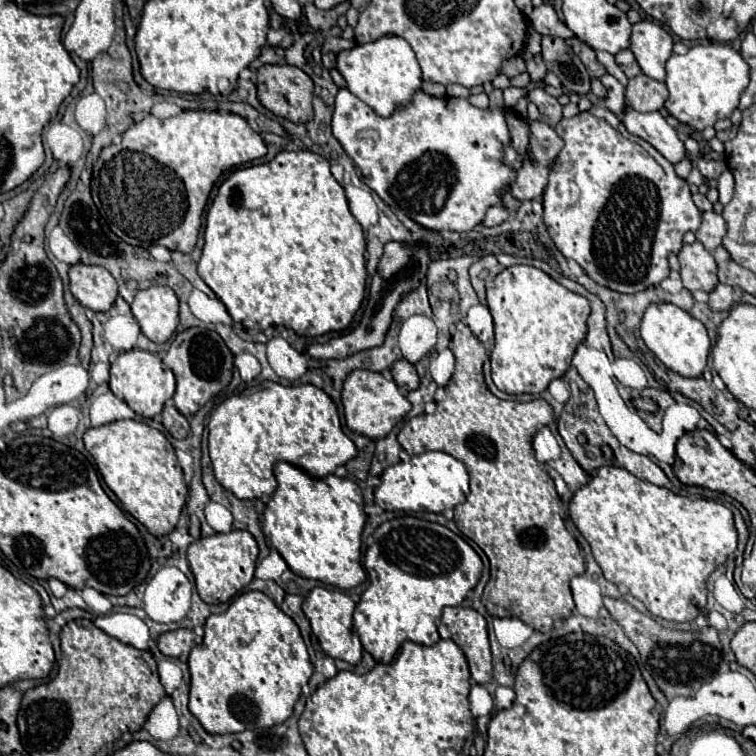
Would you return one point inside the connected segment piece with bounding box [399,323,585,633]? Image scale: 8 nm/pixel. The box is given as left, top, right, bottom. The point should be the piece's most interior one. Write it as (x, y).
(512, 513)

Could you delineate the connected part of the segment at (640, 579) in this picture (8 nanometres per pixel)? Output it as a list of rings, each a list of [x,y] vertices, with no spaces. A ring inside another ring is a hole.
[[[613,465],[599,467],[591,475],[589,483],[573,495],[569,503],[569,517],[589,541],[593,557],[603,569],[607,581],[637,597],[655,617],[677,623],[693,621],[703,611],[707,603],[709,575],[725,563],[729,553],[737,549],[733,513],[725,505],[707,499],[681,497]]]

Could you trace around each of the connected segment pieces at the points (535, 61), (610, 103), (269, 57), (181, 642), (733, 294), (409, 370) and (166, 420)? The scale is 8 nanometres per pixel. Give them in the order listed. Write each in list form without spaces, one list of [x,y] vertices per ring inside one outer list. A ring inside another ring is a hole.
[[[539,53],[539,55],[533,55],[533,57],[531,57],[529,61],[525,61],[525,63],[527,63],[527,73],[531,75],[533,81],[545,77],[547,67],[545,67],[545,61],[543,61],[543,55],[541,55],[541,53]]]
[[[605,73],[601,79],[603,87],[607,89],[609,97],[607,97],[607,109],[613,111],[617,117],[623,117],[625,115],[625,109],[627,109],[627,97],[625,97],[625,87],[609,73]]]
[[[261,47],[261,53],[259,53],[259,61],[261,63],[285,63],[285,52],[279,47]]]
[[[175,629],[167,631],[159,637],[159,649],[167,657],[181,657],[187,655],[199,643],[197,635],[191,629]]]
[[[719,283],[711,293],[709,293],[709,305],[713,311],[725,311],[731,309],[735,303],[741,301],[743,291],[731,285],[723,285]]]
[[[399,359],[395,361],[395,365],[391,367],[391,373],[393,373],[393,381],[397,383],[397,387],[407,393],[407,391],[413,391],[419,387],[419,375],[415,371],[415,365],[405,361],[405,359]]]
[[[169,399],[165,403],[165,409],[163,409],[163,425],[165,429],[175,437],[175,439],[185,439],[187,433],[189,433],[189,421],[175,409],[173,401]]]

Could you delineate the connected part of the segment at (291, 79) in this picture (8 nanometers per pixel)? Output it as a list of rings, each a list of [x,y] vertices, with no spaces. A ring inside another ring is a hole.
[[[263,65],[257,71],[257,97],[269,111],[289,121],[307,123],[313,117],[313,81],[305,71],[293,65]]]

